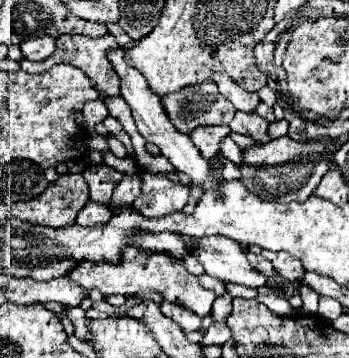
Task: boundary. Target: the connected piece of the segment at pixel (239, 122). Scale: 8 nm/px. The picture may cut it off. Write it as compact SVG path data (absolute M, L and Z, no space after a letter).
M237 111L233 121L229 123L231 131L233 133L241 133L241 135L249 135L253 137L255 141L259 143L265 143L265 141L271 141L269 135L267 135L267 121L261 119L257 113L243 113L243 111Z

